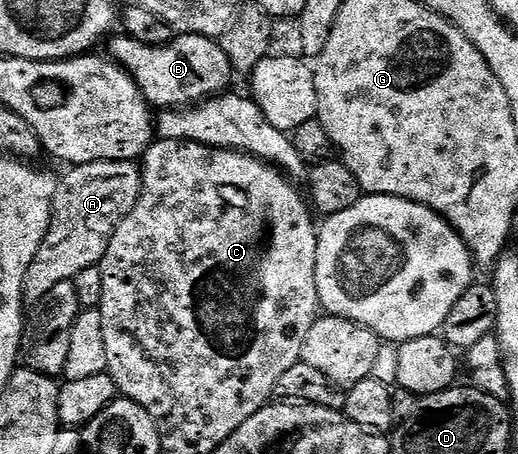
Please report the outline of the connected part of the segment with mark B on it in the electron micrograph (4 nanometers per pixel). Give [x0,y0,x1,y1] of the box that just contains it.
[107,32,234,109]

